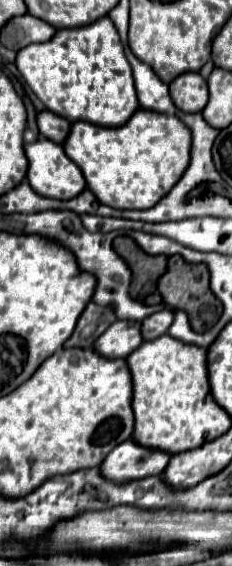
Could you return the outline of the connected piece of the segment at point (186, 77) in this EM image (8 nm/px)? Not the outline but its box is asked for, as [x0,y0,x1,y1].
[169,72,209,112]

